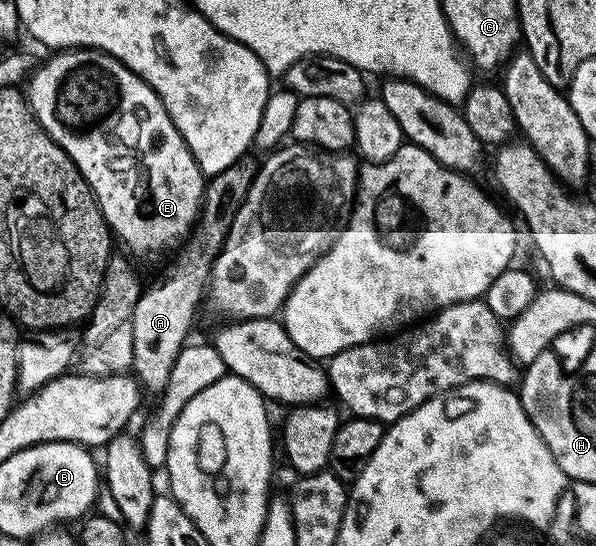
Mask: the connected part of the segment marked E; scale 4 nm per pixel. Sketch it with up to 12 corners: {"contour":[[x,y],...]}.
{"contour":[[96,48],[27,81],[130,257],[176,249],[207,176],[157,92]]}

